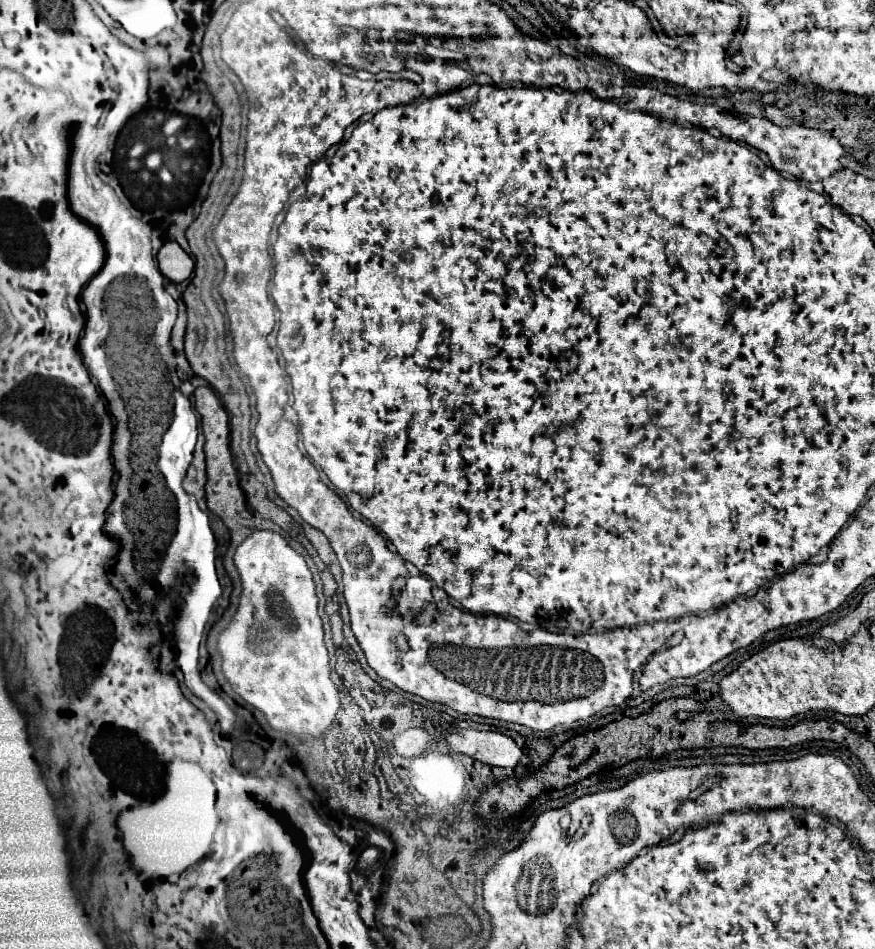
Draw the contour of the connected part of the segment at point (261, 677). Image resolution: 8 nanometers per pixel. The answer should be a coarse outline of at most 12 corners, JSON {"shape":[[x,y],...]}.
{"shape":[[257,530],[217,638],[271,728],[321,738],[341,702],[305,558]]}

